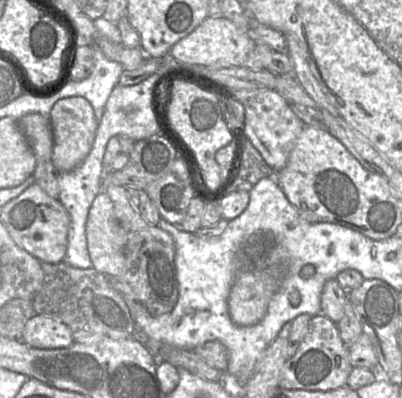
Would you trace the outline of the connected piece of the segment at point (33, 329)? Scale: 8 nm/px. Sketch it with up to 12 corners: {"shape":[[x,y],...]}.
{"shape":[[45,315],[27,321],[21,341],[37,349],[75,342],[67,325]]}

